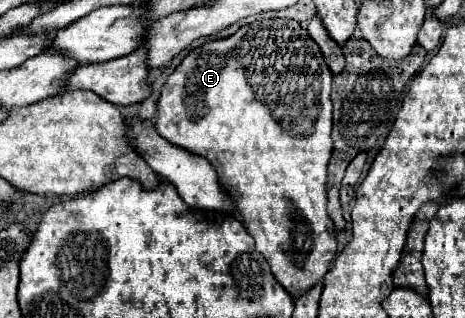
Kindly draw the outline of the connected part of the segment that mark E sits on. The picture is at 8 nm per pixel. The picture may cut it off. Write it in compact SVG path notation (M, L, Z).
M272 18L272 20L256 20L252 24L240 26L238 32L228 38L210 40L204 46L190 50L190 54L180 62L180 66L168 76L166 84L162 86L158 104L156 104L156 124L154 124L156 132L160 136L164 136L168 142L172 142L192 154L204 156L216 168L222 184L232 192L232 196L238 202L236 204L238 212L244 218L246 230L256 240L256 250L270 262L272 274L286 290L290 290L290 294L294 294L294 298L298 298L302 292L306 292L310 286L314 286L318 280L322 280L336 256L336 230L326 212L326 166L332 156L330 92L332 92L332 72L326 66L326 60L324 60L320 48L308 36L308 32L302 28L302 24L296 20Z

